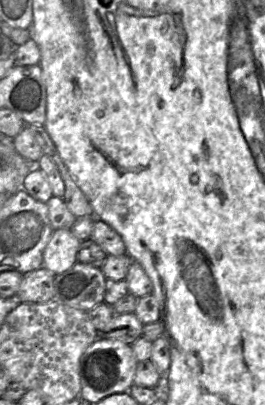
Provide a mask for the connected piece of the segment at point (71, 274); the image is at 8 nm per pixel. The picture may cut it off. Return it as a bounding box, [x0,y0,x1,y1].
[53,262,106,312]

